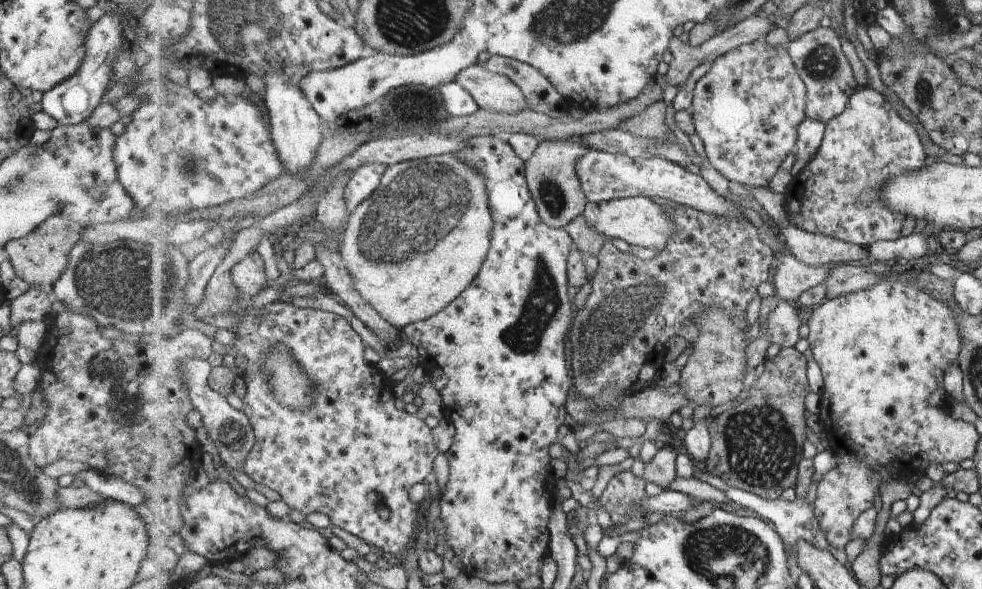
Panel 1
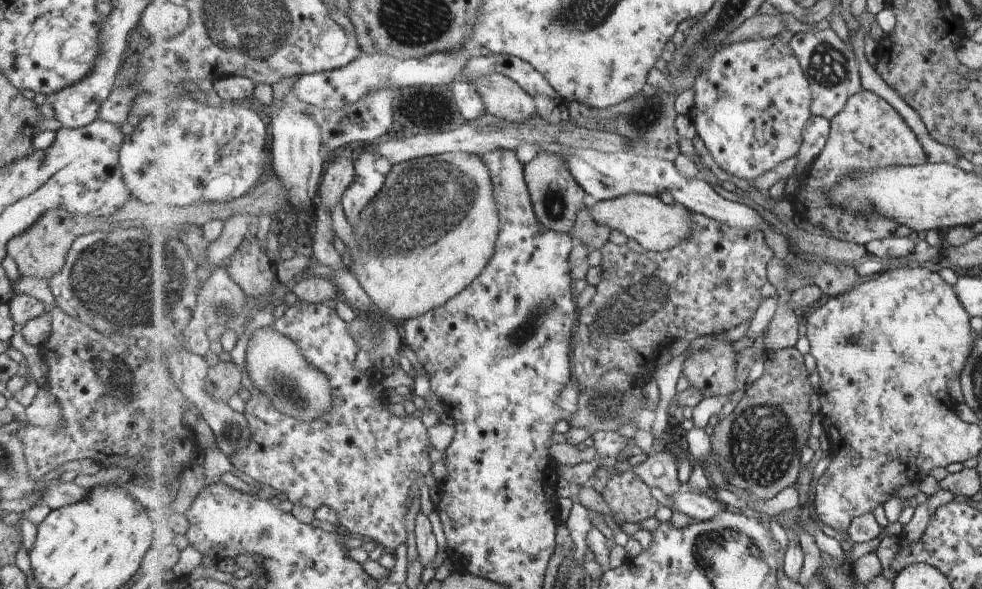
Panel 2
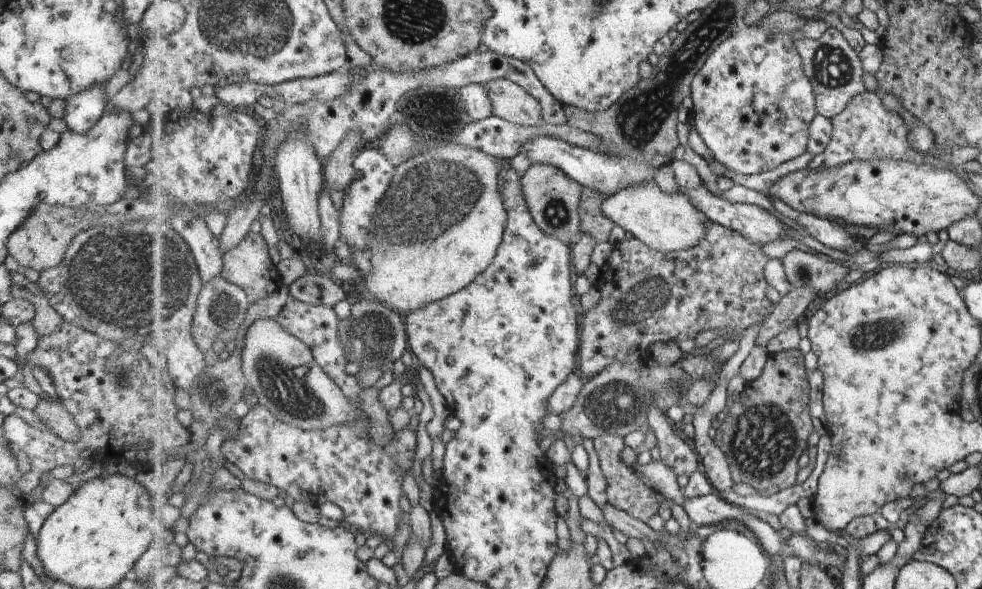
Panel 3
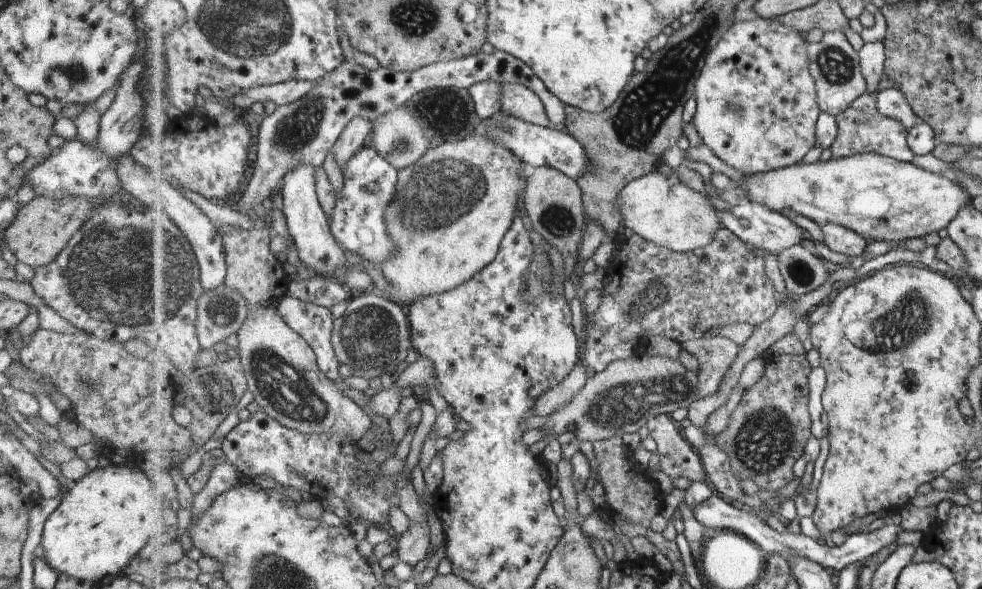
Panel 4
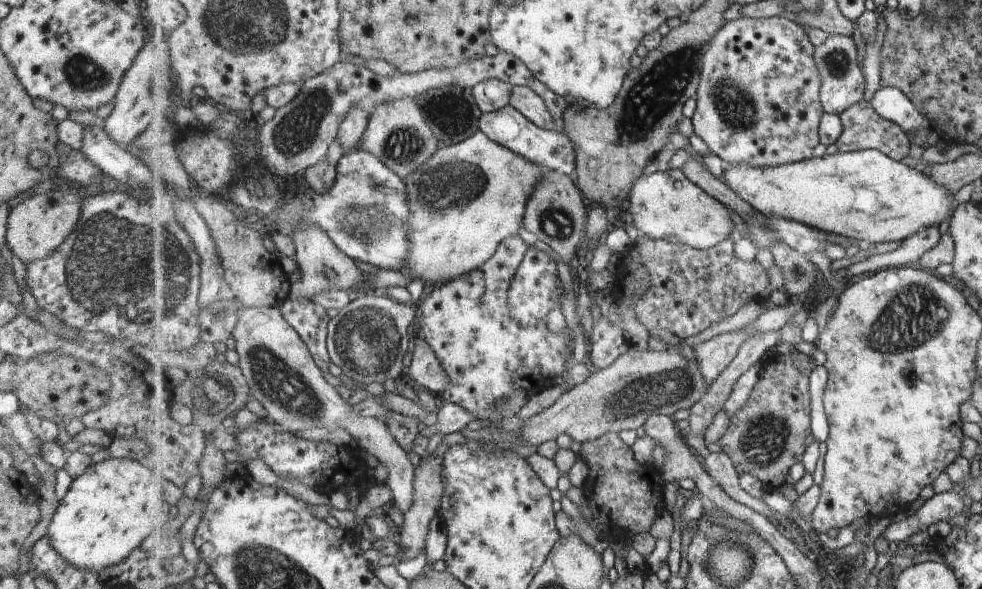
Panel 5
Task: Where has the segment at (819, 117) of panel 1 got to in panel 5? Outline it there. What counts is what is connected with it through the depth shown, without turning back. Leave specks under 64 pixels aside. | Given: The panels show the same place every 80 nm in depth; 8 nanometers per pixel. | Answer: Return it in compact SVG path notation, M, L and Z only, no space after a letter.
M828 34L825 42L816 47L816 64L821 74L820 100L826 113L841 115L863 100L865 80L857 62L857 46L855 40L841 34Z

